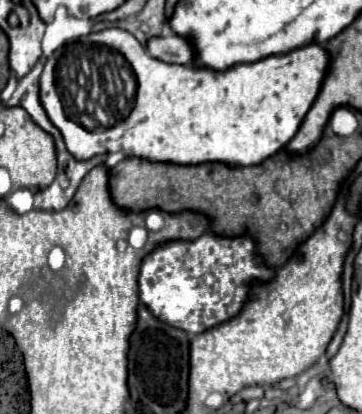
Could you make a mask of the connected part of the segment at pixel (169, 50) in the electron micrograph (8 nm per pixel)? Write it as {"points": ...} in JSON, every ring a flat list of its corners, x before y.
{"points":[[183,36,151,38,147,44,147,52,153,58,171,64,191,64,191,58,195,58,195,48,191,46,191,38]]}

